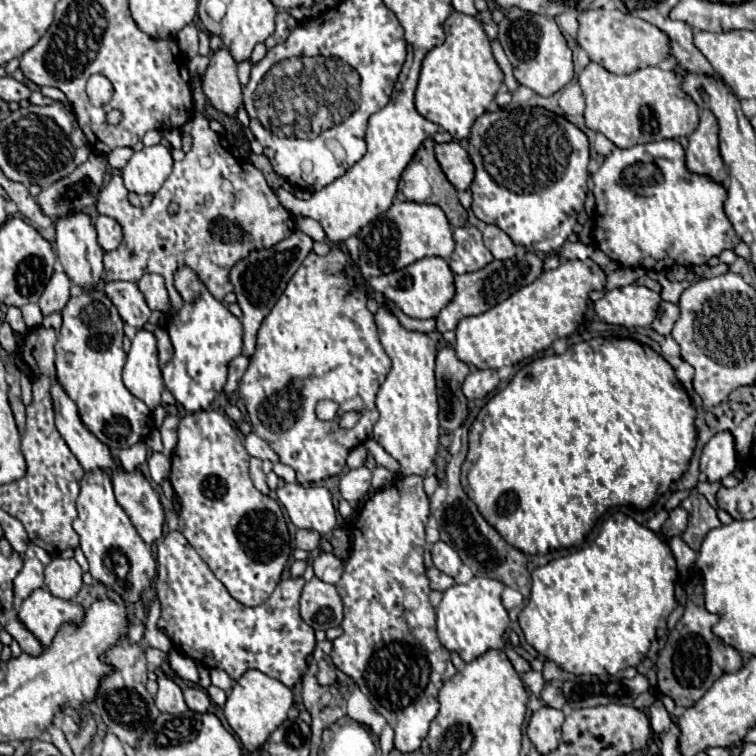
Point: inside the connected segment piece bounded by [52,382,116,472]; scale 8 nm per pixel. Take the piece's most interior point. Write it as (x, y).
(91, 453)

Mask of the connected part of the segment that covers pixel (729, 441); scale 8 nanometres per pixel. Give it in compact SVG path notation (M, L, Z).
M720 432L710 438L710 442L702 450L700 472L708 482L718 482L732 474L736 468L736 452L734 438L730 432Z

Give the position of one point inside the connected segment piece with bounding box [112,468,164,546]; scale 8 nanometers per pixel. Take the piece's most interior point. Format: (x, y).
(133, 492)

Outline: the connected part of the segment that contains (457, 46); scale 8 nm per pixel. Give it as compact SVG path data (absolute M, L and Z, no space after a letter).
M454 10L444 22L444 34L444 44L432 48L422 62L416 88L416 110L460 142L470 134L474 120L482 116L494 100L494 94L502 84L502 70L498 68L488 36L476 18Z

